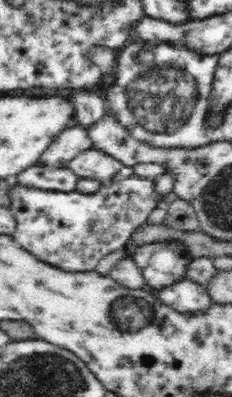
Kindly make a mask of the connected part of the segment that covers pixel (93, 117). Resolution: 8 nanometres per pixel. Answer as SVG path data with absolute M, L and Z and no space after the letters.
M75 88L66 93L67 98L74 107L73 114L79 125L85 129L93 124L106 110L106 100L101 98L99 93L89 90L89 88Z

